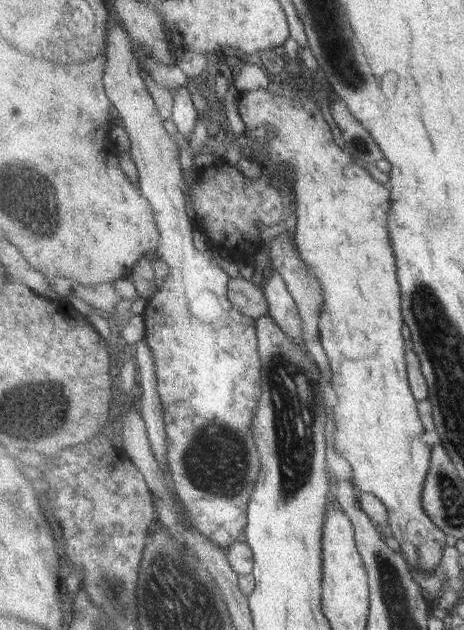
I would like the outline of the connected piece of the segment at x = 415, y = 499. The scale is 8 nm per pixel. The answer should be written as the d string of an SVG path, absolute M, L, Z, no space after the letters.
M285 81L279 82L282 87L277 94L270 93L266 88L239 94L238 109L248 127L262 125L272 131L268 139L274 141L274 165L278 163L276 168L280 171L286 165L296 177L300 221L298 231L295 229L293 234L301 259L312 267L312 271L316 271L326 291L324 319L320 327L324 331L324 347L332 361L334 389L340 397L340 403L336 407L336 449L352 463L356 475L354 481L360 485L358 488L378 495L388 505L393 535L411 567L432 575L443 565L448 539L447 533L432 521L424 507L424 487L432 467L432 447L422 439L426 427L420 417L420 403L412 393L408 377L408 343L402 333L402 285L398 275L398 259L388 227L392 191L382 185L366 167L362 167L350 153L336 145L332 129L318 100L312 97L314 90L292 90Z

